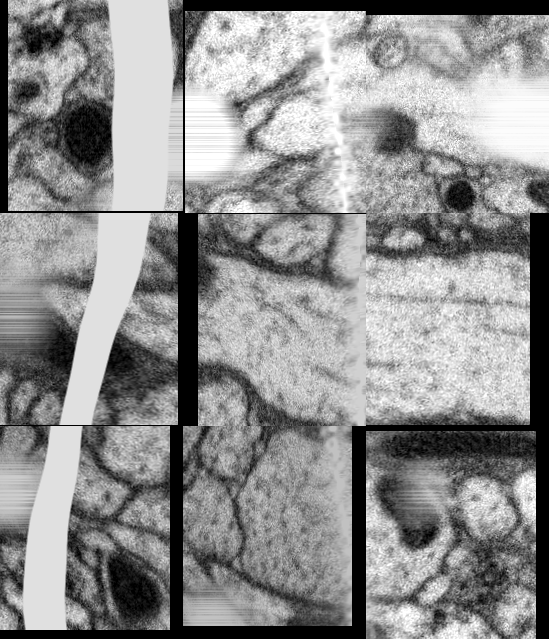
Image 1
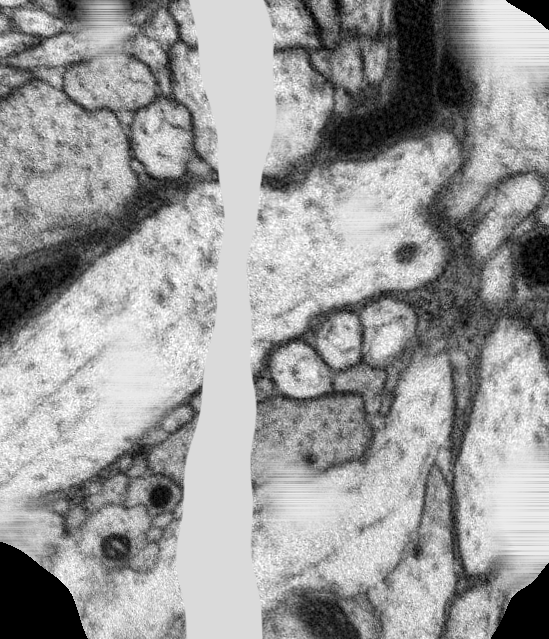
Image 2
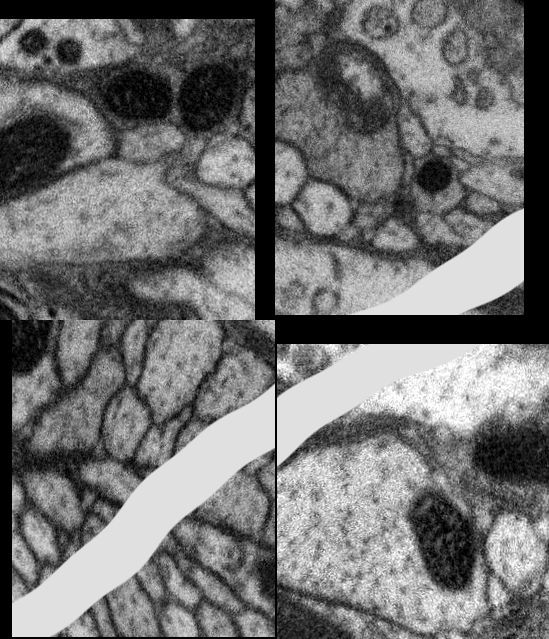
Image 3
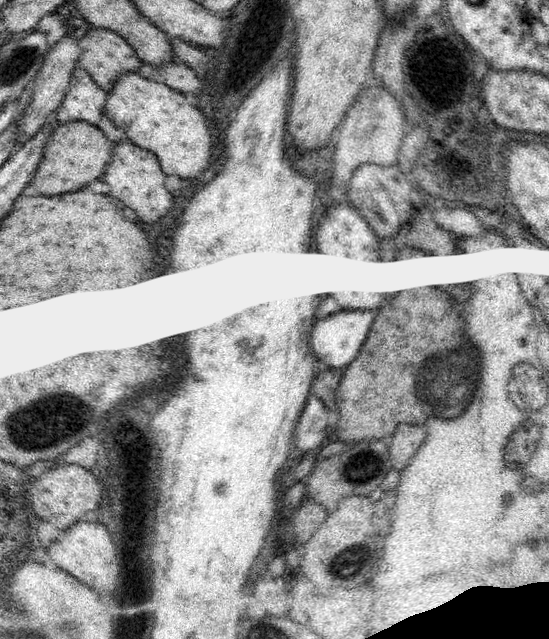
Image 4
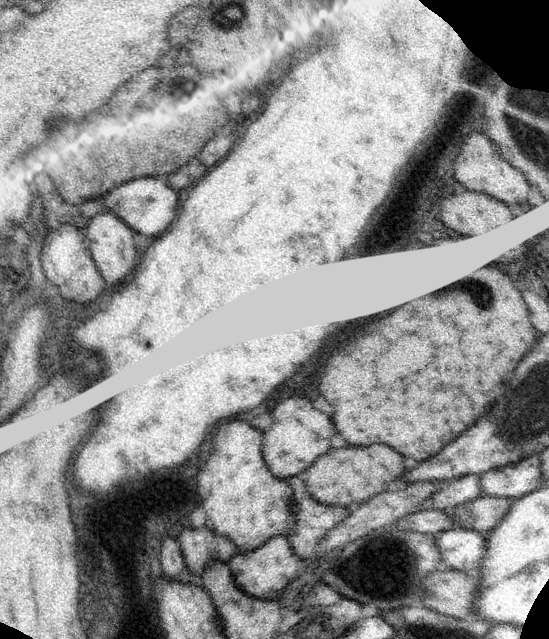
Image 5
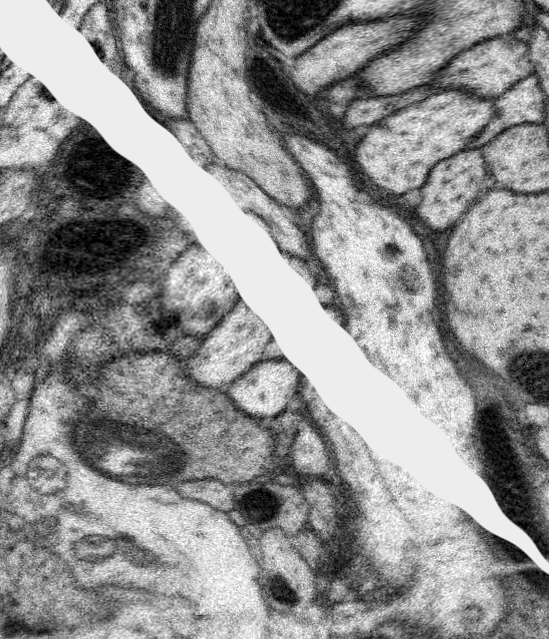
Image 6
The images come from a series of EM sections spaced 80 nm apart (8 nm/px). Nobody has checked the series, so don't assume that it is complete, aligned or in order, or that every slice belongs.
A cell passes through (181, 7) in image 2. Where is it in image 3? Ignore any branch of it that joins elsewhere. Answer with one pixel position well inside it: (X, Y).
(124, 425)

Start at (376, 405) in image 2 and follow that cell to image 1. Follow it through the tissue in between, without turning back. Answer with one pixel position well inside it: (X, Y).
(295, 170)

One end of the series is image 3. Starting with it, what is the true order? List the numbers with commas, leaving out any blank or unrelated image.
3, 6, 4, 1, 5, 2

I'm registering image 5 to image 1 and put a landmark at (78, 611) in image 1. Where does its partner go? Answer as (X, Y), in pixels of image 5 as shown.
(353, 632)

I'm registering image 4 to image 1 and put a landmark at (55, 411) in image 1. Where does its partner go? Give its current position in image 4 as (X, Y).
(172, 78)

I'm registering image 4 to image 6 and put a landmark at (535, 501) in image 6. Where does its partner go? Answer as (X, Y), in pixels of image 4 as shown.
(126, 548)

